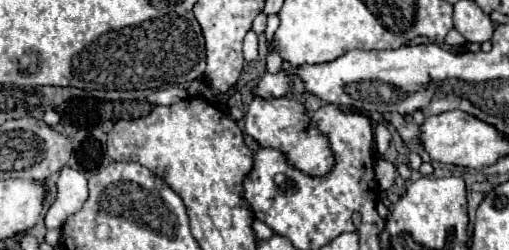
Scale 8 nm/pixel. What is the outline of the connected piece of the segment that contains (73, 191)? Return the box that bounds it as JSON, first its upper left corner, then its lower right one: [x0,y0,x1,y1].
[44,167,88,229]

